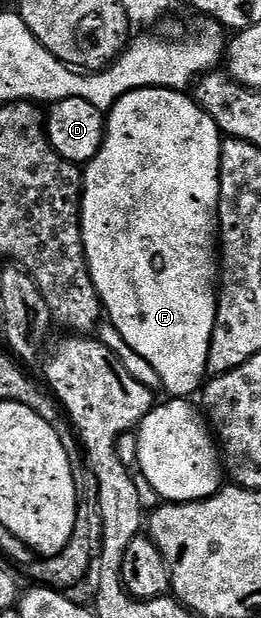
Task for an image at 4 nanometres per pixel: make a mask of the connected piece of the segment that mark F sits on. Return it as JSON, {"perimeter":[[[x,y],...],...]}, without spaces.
{"perimeter":[[[141,89],[140,91],[132,91],[128,95],[124,95],[108,111],[108,116],[106,117],[106,138],[98,154],[84,167],[84,176],[82,179],[82,212],[80,216],[82,218],[82,251],[86,254],[86,266],[90,272],[90,278],[96,287],[98,298],[102,300],[102,308],[108,321],[110,317],[109,324],[120,333],[122,339],[124,339],[138,355],[144,357],[144,359],[152,365],[155,369],[159,384],[163,384],[167,391],[174,397],[186,397],[194,392],[194,394],[197,394],[207,374],[208,347],[211,343],[212,331],[216,323],[216,311],[218,310],[218,295],[216,292],[216,226],[218,225],[218,200],[220,199],[220,179],[218,178],[218,172],[220,171],[220,151],[222,150],[223,140],[223,134],[219,133],[214,120],[202,110],[198,102],[194,100],[189,92],[176,89]]]}

